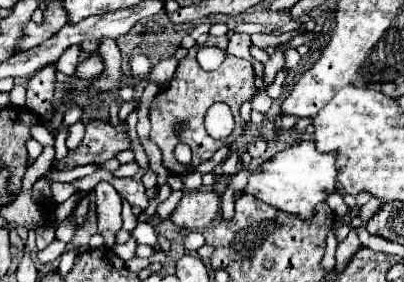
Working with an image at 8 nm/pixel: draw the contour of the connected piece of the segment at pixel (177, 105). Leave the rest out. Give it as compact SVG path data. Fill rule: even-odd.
M195 44L193 48L189 48L187 58L181 60L181 64L179 64L179 68L177 68L173 80L169 82L169 88L165 88L163 92L159 92L159 94L153 98L151 106L149 106L149 120L151 123L150 139L155 142L157 146L161 146L163 166L165 166L171 174L177 174L177 176L181 176L181 174L187 172L187 166L183 166L181 162L177 162L177 158L175 158L175 154L173 154L177 142L181 140L181 142L185 142L185 144L191 146L191 152L193 152L191 168L195 168L195 166L199 166L199 164L211 160L213 154L215 154L221 146L235 142L235 138L243 132L245 120L243 120L241 114L239 114L239 106L241 106L245 100L249 100L249 98L255 94L255 90L257 90L255 84L253 84L255 72L253 72L251 62L241 60L241 58L235 58L235 56L231 56L231 54L225 54L225 60L223 60L223 64L221 64L217 70L205 72L205 70L199 66L197 58L195 58L195 56L197 56L197 50L199 50L199 44ZM215 102L225 102L225 104L231 108L233 116L235 116L235 130L233 130L233 134L231 134L229 138L225 138L223 142L213 142L213 138L205 132L205 126L203 126L205 112L207 112ZM177 122L183 122L183 124L185 124L185 130L183 130L181 134L175 134L175 130L173 130L173 126L175 126Z

